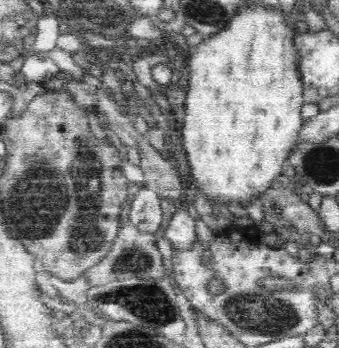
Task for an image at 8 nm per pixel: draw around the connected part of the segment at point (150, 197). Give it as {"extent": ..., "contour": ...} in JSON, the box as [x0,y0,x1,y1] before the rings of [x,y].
{"extent":[129,185,163,235],"contour":[[[142,185],[130,203],[129,221],[139,231],[156,235],[161,223],[163,223],[163,211],[161,210],[159,195]]]}

